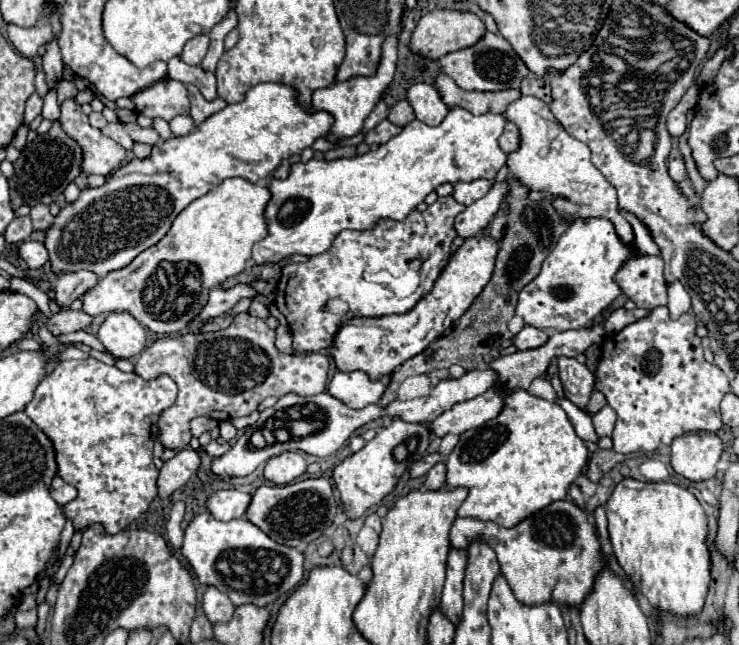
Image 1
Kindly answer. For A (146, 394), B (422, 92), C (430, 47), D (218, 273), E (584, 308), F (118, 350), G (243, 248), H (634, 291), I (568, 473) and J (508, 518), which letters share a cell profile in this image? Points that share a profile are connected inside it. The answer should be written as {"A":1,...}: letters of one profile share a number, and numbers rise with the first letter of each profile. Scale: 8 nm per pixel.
{"A":1,"B":2,"C":3,"D":4,"E":5,"F":6,"G":4,"H":7,"I":8,"J":8}

